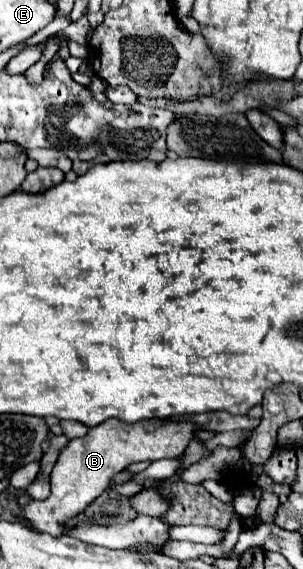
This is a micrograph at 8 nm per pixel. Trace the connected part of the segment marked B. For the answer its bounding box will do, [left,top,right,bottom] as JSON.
[21,419,197,537]

